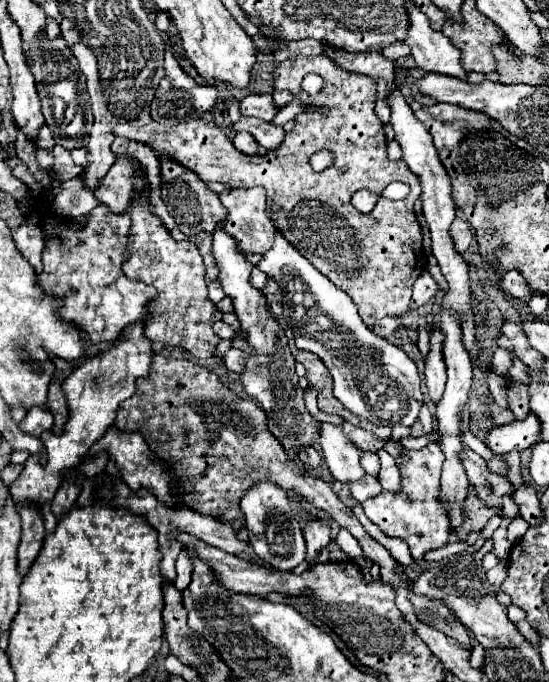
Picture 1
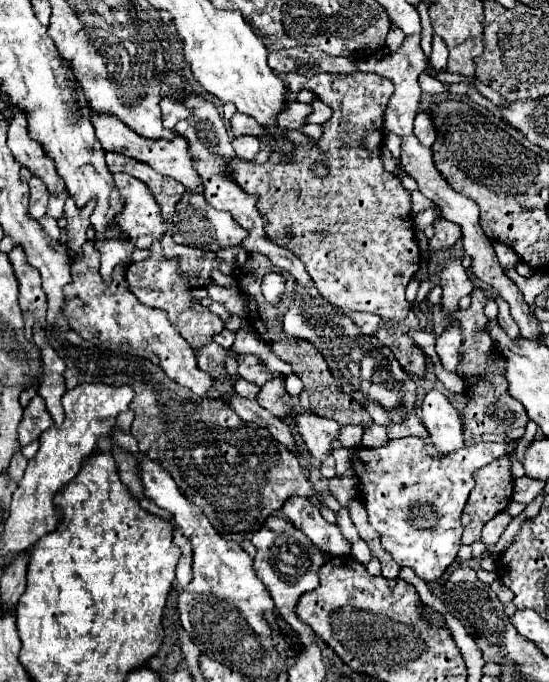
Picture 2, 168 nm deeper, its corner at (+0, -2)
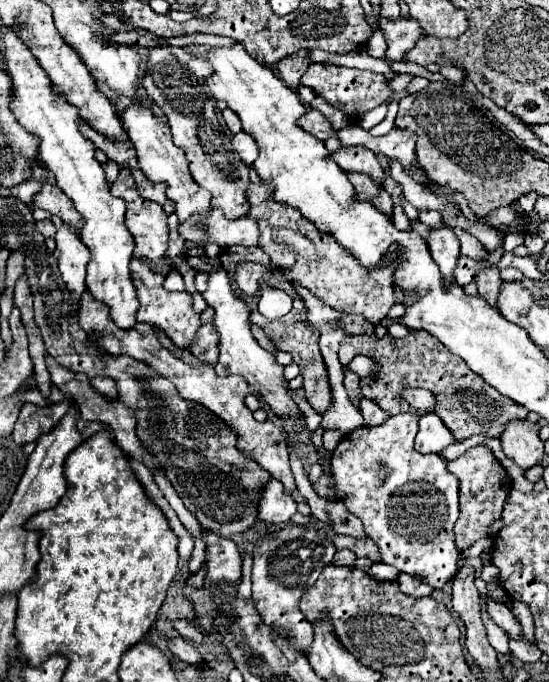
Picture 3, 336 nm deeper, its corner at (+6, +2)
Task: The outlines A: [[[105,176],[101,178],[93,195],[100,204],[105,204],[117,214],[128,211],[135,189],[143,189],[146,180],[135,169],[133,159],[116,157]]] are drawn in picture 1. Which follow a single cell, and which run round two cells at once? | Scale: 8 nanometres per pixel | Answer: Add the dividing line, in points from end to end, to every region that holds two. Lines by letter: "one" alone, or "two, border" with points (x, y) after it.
A: one

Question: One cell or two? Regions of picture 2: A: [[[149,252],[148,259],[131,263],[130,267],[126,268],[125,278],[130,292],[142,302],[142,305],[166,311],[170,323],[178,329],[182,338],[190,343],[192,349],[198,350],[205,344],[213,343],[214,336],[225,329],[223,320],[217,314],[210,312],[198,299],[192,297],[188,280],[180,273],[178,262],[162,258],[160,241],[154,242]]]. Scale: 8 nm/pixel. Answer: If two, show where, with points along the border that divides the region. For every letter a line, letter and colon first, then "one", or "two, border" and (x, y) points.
A: one

